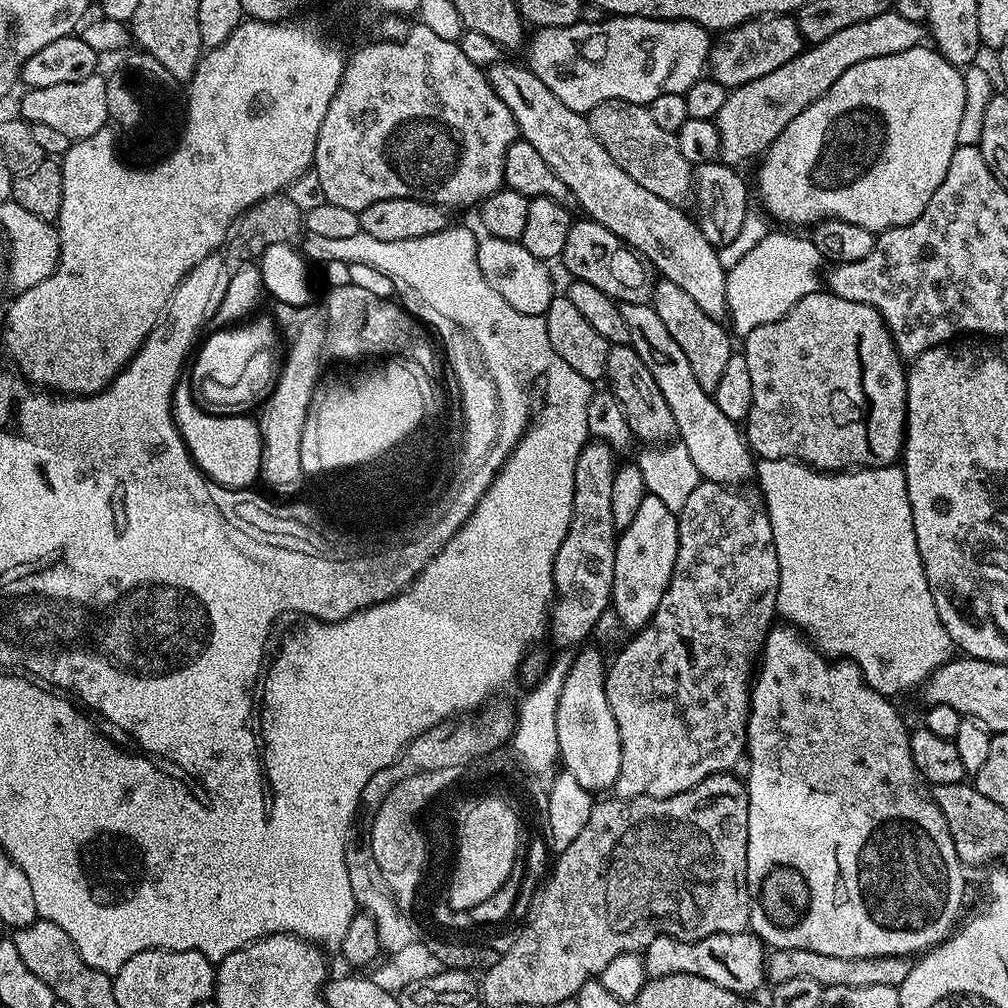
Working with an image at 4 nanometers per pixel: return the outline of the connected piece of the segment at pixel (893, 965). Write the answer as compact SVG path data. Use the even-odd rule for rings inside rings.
M778 948L769 951L766 956L766 976L773 985L782 982L791 982L794 978L810 978L813 982L818 982L821 988L829 988L830 986L890 986L891 988L899 988L902 982L906 982L906 974L910 974L913 961L907 956L879 956L878 958L830 958L830 954L817 954L814 950L794 950L793 948Z

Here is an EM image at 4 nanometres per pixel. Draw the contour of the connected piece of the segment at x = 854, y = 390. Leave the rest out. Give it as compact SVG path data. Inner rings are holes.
M817 290L807 293L780 320L752 330L743 337L742 344L744 344L742 355L746 358L746 366L750 366L750 382L754 382L754 402L750 406L750 414L746 421L746 439L749 448L759 459L799 460L801 464L816 468L819 472L877 468L896 464L901 459L904 451L904 427L908 425L906 364L897 352L892 333L889 332L888 325L880 317L880 311L877 308L871 308L868 304L855 304L853 300L843 300L841 296L835 296L830 290L824 290L824 292Z

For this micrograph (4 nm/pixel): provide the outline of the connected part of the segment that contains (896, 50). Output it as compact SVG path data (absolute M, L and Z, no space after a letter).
M889 10L878 14L875 18L866 18L866 22L854 22L854 26L846 26L846 30L838 30L838 34L830 34L830 38L826 38L821 44L814 44L805 47L804 51L800 52L790 62L786 62L786 66L780 66L778 70L770 70L770 74L764 74L762 78L756 78L750 82L743 84L738 88L731 89L726 103L722 105L722 110L718 110L714 121L716 128L720 131L720 147L722 149L723 163L729 166L740 166L743 160L748 160L751 156L767 153L768 147L772 145L778 138L778 134L782 134L782 130L786 130L786 126L790 126L790 122L794 118L798 118L798 114L802 114L802 110L806 110L806 106L810 106L814 102L818 102L818 98L822 98L822 94L826 94L826 90L830 90L830 86L834 86L834 82L838 82L838 78L842 78L842 74L846 74L846 70L850 70L850 66L858 66L858 62L867 62L870 58L882 58L890 54L902 54L911 48L921 47L926 40L926 28L924 24L918 22L909 22L907 18L902 18L902 14L898 14L895 10Z

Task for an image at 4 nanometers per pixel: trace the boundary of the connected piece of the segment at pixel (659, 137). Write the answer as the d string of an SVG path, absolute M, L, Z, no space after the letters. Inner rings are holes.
M607 100L592 111L587 113L588 125L592 131L592 137L610 154L610 158L622 169L634 182L638 182L646 190L650 190L658 198L668 201L669 204L679 205L684 195L691 193L694 188L694 168L678 150L675 132L664 132L658 122L654 122L651 111L643 104L631 104L625 100Z

